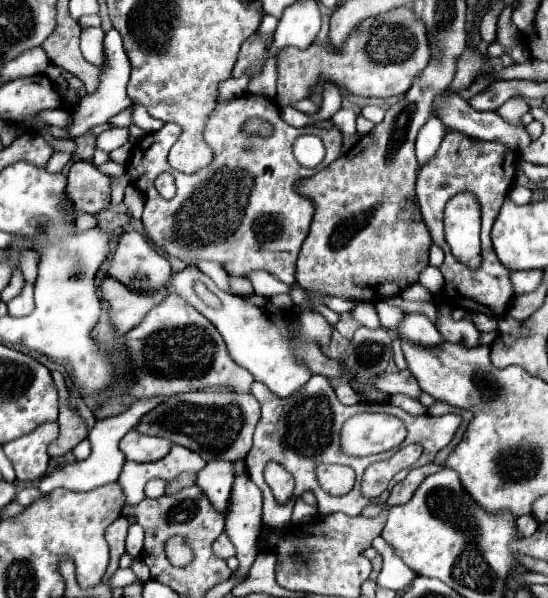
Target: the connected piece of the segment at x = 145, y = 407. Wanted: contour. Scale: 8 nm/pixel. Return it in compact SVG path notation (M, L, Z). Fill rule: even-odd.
M155 397L155 399L145 399L145 401L135 401L125 413L121 415L115 415L115 417L107 417L107 419L101 419L95 423L95 441L91 441L91 455L89 459L85 461L75 461L75 463L69 463L69 465L63 465L63 467L57 467L51 475L45 475L41 481L39 481L39 489L43 493L51 493L55 489L67 489L67 491L91 491L91 489L97 489L101 485L107 485L107 483L115 483L121 475L121 469L125 465L125 455L121 453L119 449L119 441L121 437L133 429L133 425L139 423L139 419L149 413L153 407L157 407L159 403L167 401L167 397Z

